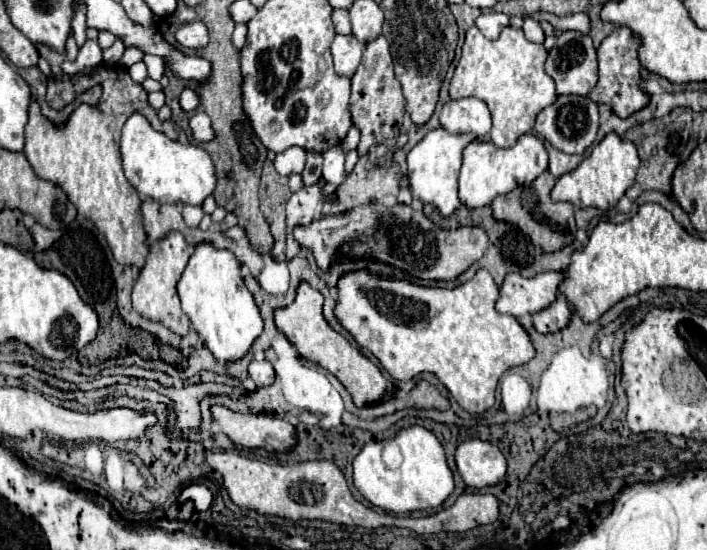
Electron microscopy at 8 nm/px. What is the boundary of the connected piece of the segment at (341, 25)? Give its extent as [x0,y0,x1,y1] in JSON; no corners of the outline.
[332,8,350,34]

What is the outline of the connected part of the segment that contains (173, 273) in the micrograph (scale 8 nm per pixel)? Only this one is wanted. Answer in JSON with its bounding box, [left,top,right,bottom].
[132,230,190,336]

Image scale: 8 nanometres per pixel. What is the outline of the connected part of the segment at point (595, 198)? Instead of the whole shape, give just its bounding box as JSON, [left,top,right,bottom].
[552,132,640,210]

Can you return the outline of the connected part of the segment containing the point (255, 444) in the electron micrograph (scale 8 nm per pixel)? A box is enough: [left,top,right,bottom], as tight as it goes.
[212,404,296,450]

